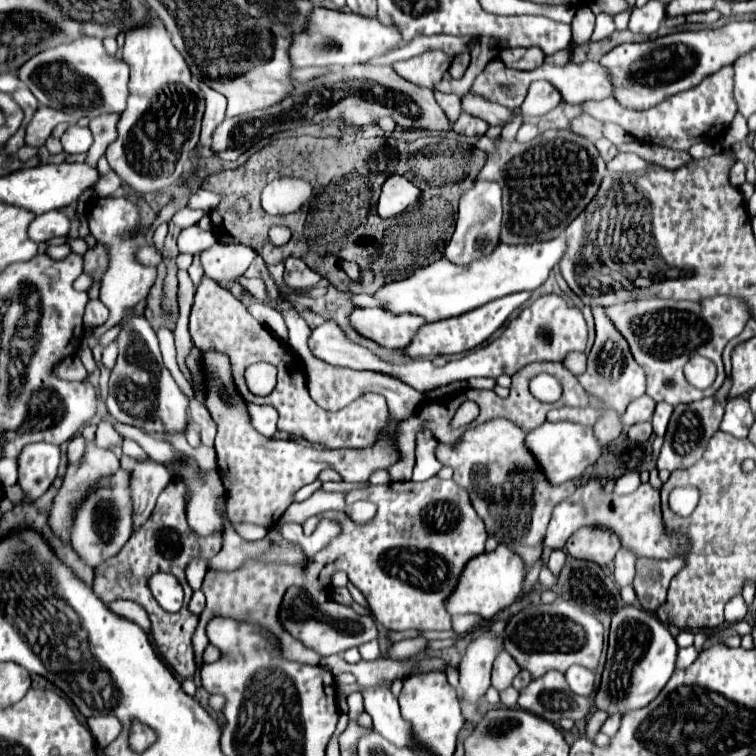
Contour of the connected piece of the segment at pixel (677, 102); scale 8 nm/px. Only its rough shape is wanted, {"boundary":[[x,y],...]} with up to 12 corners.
{"boundary":[[733,67],[663,103],[631,111],[617,99],[587,113],[639,141],[689,151],[735,117]]}

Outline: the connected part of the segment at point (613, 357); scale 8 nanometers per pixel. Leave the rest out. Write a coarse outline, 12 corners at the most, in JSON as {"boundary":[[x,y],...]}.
{"boundary":[[591,307],[597,337],[579,377],[619,413],[645,393],[629,343]]}

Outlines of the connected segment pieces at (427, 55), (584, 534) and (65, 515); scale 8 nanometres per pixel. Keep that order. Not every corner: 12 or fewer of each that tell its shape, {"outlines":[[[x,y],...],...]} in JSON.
{"outlines":[[[441,49],[395,63],[395,71],[431,89],[447,73],[453,55]],[[605,525],[581,527],[565,551],[605,567],[621,539]],[[81,429],[85,455],[69,463],[53,501],[51,529],[69,539],[71,515],[91,483],[111,477],[119,459]]]}

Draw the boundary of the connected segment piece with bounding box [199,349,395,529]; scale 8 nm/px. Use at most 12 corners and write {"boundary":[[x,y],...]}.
{"boundary":[[201,351],[203,405],[233,523],[271,529],[323,469],[367,481],[395,461],[267,439],[251,425],[229,357]]}

